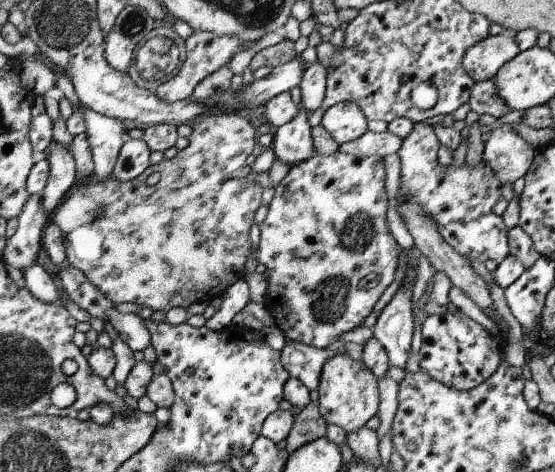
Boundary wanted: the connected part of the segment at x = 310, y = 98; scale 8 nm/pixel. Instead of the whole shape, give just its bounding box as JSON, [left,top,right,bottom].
[299,61,327,114]

